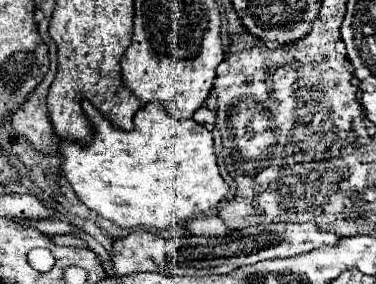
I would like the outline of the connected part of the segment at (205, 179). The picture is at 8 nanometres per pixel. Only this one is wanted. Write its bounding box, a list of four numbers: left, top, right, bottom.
[60,101,228,231]

